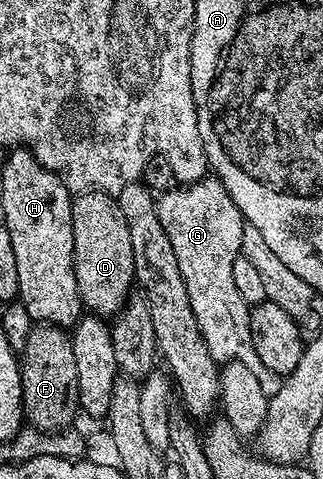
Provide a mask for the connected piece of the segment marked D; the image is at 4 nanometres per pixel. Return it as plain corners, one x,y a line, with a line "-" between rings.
87,191
73,198
73,267
81,305
90,315
112,319
121,313
135,286
131,228
123,220
116,197
102,191

